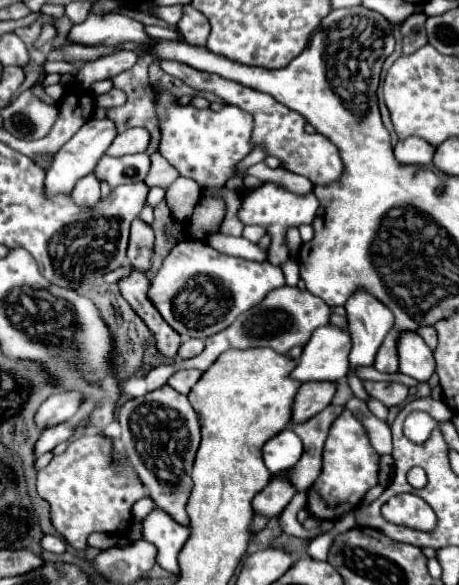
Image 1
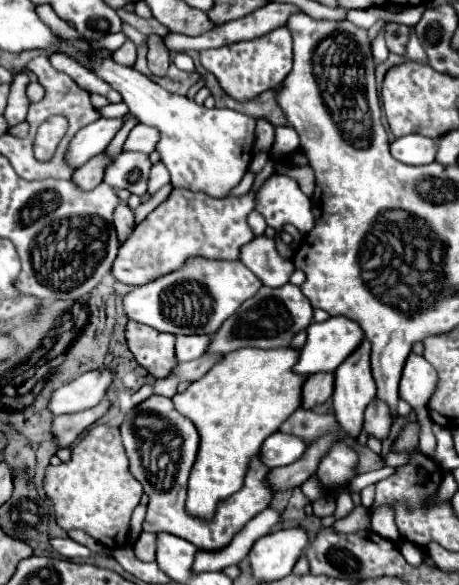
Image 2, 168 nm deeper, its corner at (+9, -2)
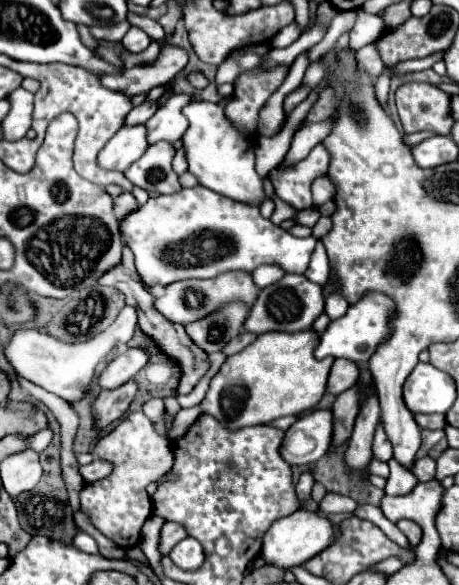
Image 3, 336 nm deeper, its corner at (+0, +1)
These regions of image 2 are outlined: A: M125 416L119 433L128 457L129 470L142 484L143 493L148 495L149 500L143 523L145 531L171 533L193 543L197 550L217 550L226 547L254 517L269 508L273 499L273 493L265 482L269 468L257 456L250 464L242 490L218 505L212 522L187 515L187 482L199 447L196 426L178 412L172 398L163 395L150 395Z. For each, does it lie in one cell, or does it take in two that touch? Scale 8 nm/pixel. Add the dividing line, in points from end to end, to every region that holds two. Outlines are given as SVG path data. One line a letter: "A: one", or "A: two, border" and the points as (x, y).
A: one

